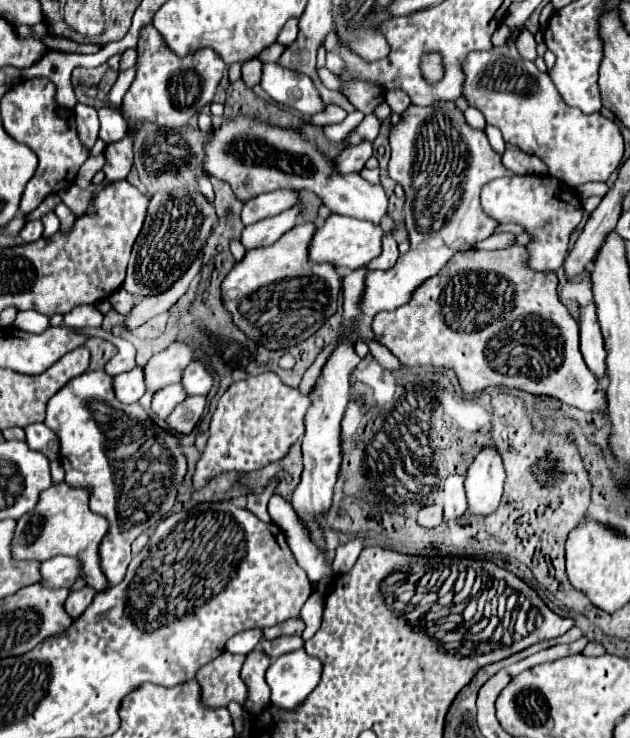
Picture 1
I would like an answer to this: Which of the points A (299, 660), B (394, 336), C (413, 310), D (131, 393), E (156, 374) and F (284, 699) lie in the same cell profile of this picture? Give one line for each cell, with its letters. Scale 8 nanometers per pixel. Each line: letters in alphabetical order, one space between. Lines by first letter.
A F
B C
D
E

